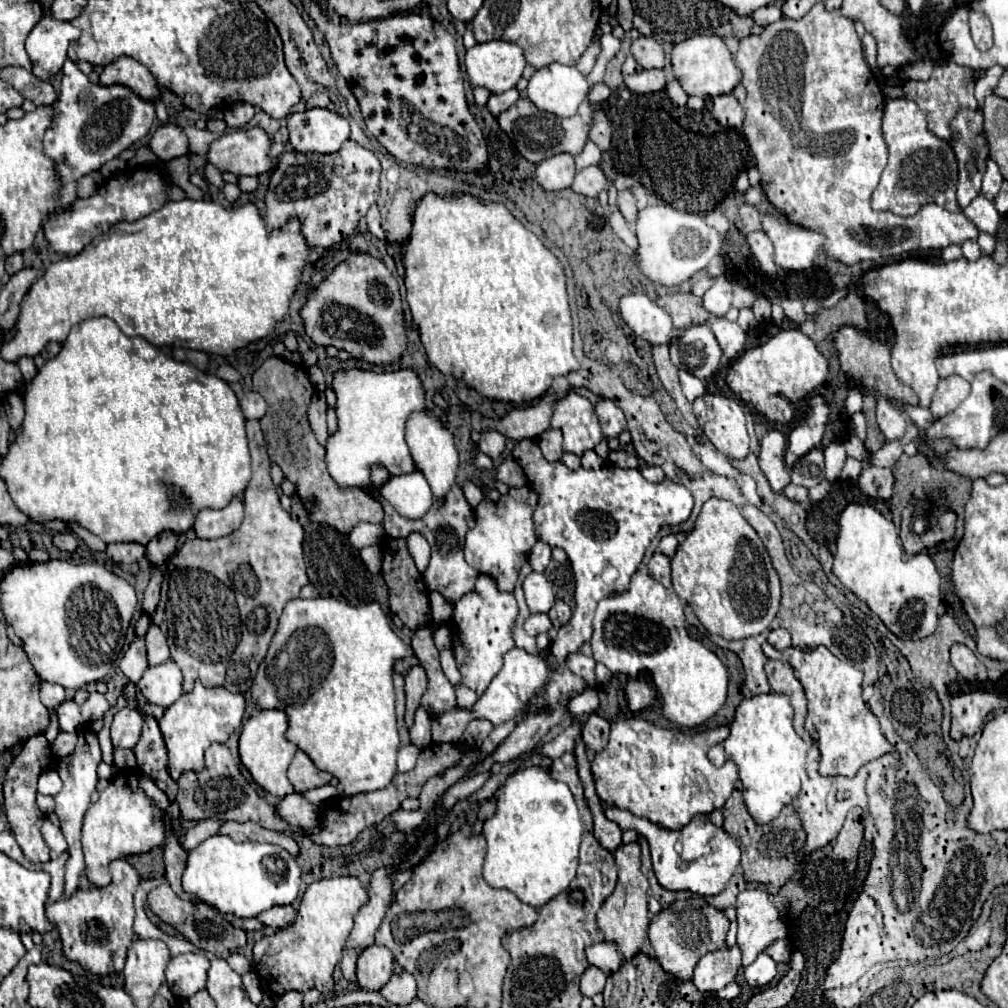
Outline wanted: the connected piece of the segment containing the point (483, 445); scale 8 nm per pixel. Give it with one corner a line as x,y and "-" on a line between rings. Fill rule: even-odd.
489,430
489,432
481,434
479,450
485,452
485,454
489,454
493,460
501,458
501,454
505,452
505,448
507,448
507,438
505,438
501,432
497,432
497,430

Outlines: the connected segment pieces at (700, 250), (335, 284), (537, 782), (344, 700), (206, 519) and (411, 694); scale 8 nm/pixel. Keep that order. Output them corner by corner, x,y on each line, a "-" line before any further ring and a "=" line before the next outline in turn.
663,200
639,212
635,234
639,246
633,254
633,262
637,264
639,274
649,278
653,284
663,286
679,286
681,282
689,280
699,270
703,270
709,260
721,252
723,246
723,238
717,234
715,228
707,226
701,216
671,208
=
351,254
347,260
335,266
335,270
329,276
325,276
307,296
307,302
301,306
299,316
303,318
307,336
317,346
335,346
339,350
347,350
353,358
365,360
369,364
391,364
397,358
401,358
401,354
407,348
397,280
391,274
391,270
383,264
383,260
369,254
=
529,766
523,770
515,770
493,794
497,802
497,810
493,818
485,820
483,836
487,840
487,856
483,878
491,888
503,888
513,892
521,902
541,908
545,902
561,894
569,882
575,878
577,862
579,862
579,844
583,834
583,824
579,818
577,804
567,784
557,782
551,774
541,766
=
295,598
287,602
267,656
259,664
251,686
251,700
261,710
279,708
287,712
287,740
291,740
299,750
307,752
319,770
331,772
335,778
339,778
339,796
355,796
361,792
379,790
385,788
397,772
395,760
399,750
399,732
395,716
393,666
406,655
407,646
393,632
389,614
379,602
347,606
347,602
339,602
335,598
=
233,498
221,510
209,510
209,508
201,510
195,520
195,532
199,538
213,540
235,532
241,522
243,522
243,502
239,498
=
413,666
405,676
405,694
407,694
407,712
405,712
405,728
409,730
415,718
415,710
419,708
419,700
427,690
427,672
421,666

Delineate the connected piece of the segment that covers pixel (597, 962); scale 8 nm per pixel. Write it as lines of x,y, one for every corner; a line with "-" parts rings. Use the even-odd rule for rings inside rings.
601,942
601,944
589,946
587,948
587,960
589,960
589,964
603,970
607,976
611,972
619,970
619,966
623,964
623,958
621,958
617,946
611,942

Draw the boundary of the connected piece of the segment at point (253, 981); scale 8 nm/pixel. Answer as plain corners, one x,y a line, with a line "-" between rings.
253,970
247,972
247,974
243,974
243,986
245,986
245,992
251,998
251,1002
259,1006
261,1000
263,1000
263,990
261,990
259,978
257,978
257,974

